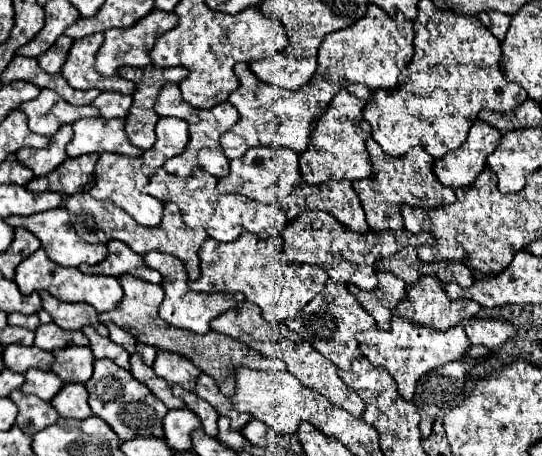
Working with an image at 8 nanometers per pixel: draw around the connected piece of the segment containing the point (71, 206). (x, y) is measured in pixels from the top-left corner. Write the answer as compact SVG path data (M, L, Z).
M80 193L80 195L70 195L66 201L66 209L70 211L70 221L76 229L76 233L88 241L88 243L106 243L104 239L118 239L126 243L132 251L144 255L148 251L158 251L158 253L170 253L178 257L190 275L190 281L196 281L200 277L200 259L198 259L198 249L200 245L208 239L208 233L204 229L190 229L180 215L180 209L174 203L164 203L164 219L158 227L142 227L136 221L132 221L124 209L110 201L100 201L94 199L90 193Z

